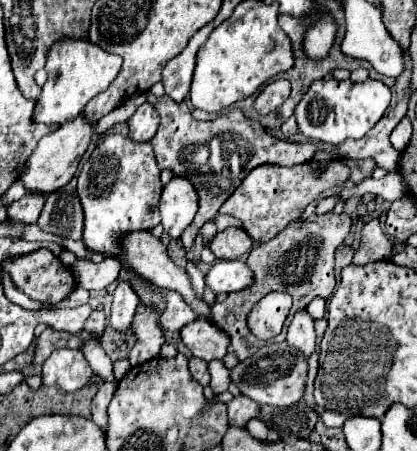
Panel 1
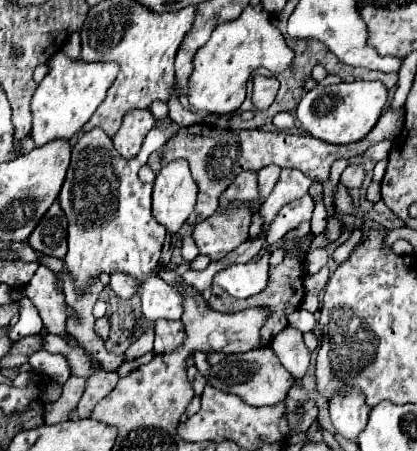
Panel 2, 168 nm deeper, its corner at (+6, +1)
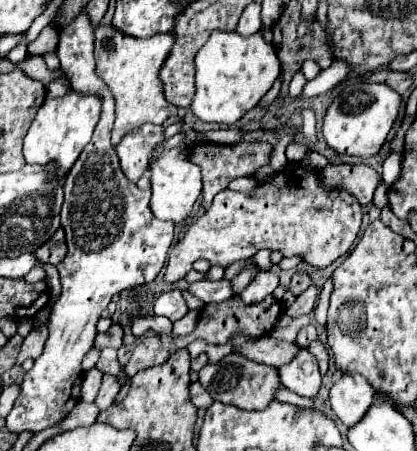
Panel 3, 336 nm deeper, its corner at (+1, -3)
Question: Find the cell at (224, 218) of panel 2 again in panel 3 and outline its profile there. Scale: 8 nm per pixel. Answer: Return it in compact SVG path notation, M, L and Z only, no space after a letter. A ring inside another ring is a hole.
M301 162L287 164L279 174L275 174L275 178L271 178L269 182L259 184L257 190L251 196L233 192L229 188L219 192L215 196L211 208L197 222L193 222L187 228L185 236L169 252L163 280L167 284L173 284L173 282L185 278L185 274L191 270L191 264L199 258L205 258L211 264L227 268L237 260L245 260L245 258L255 256L261 248L281 250L283 256L297 256L299 254L309 264L313 264L317 268L325 268L331 262L335 262L339 256L343 256L353 246L353 242L359 234L361 216L363 216L361 204L349 192L325 188L319 182L319 174L311 168L305 168Z

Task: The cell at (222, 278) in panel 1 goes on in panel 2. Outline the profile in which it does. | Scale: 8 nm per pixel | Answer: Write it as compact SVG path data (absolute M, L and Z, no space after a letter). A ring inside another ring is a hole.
M266 249L262 260L248 262L242 266L230 266L218 272L218 278L214 278L214 284L222 286L234 298L256 296L268 284L268 265L271 255L270 249Z

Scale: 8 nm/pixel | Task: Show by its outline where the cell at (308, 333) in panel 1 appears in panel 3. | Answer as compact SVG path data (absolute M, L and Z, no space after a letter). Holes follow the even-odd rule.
M299 348L299 354L289 364L281 366L281 382L295 394L313 398L321 386L321 372L315 356L307 348Z

